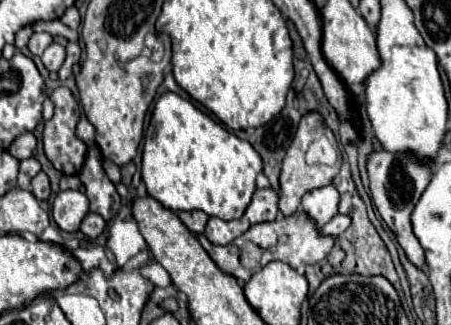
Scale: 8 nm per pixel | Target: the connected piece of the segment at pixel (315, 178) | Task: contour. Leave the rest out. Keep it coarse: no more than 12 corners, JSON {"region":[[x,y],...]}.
{"region":[[300,119],[280,173],[282,215],[294,215],[302,195],[332,183],[340,165],[306,165],[304,153],[324,119]]}

